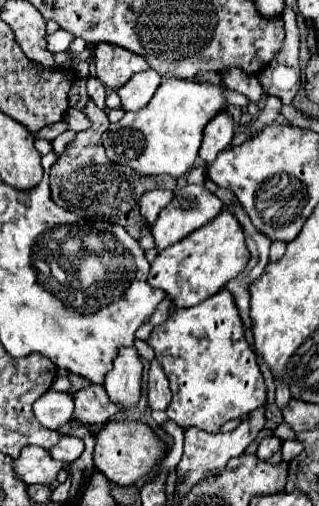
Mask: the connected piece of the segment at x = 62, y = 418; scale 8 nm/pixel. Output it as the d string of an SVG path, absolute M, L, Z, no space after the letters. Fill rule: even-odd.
M48 390L34 404L36 420L46 428L60 428L72 420L74 414L74 398L72 394L62 394L56 390Z

